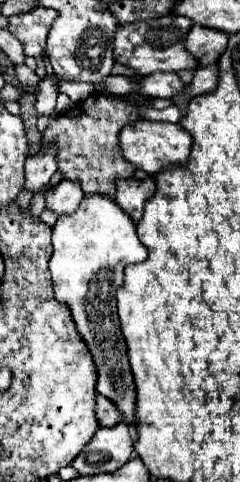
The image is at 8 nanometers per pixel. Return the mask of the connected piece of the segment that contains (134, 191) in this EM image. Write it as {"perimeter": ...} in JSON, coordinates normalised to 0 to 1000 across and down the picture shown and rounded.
{"perimeter":[[[638,369],[613,373],[496,373],[488,378],[488,411],[479,419],[538,444],[538,452],[571,465],[596,448],[604,411],[638,402]]]}

